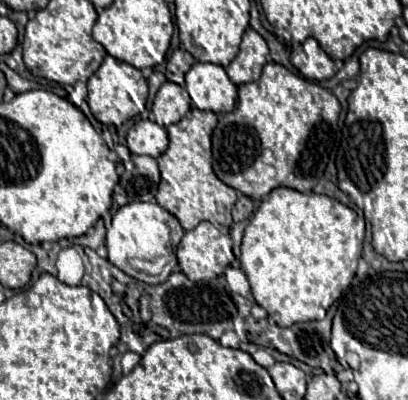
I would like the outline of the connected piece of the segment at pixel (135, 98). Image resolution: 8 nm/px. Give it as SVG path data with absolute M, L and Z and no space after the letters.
M110 55L104 57L100 69L88 79L88 107L92 115L104 125L118 127L118 125L126 123L128 119L136 117L138 113L144 111L146 99L148 99L148 85L146 85L146 79L142 77L142 73L136 67L122 63Z

